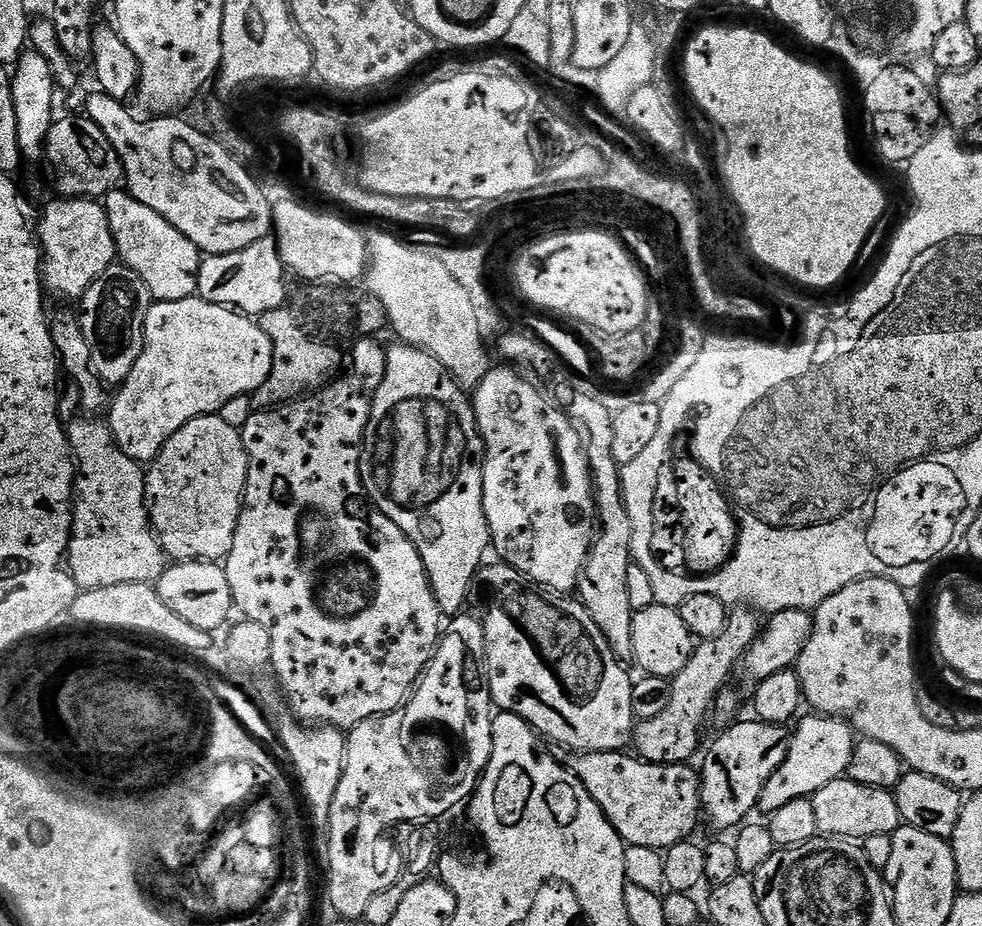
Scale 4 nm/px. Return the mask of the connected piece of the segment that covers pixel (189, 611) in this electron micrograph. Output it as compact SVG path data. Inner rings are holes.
M198 560L173 563L165 567L160 579L155 581L154 587L167 608L174 610L174 614L186 618L191 624L198 624L204 632L219 633L219 628L224 623L225 625L229 623L228 615L233 615L230 582L219 563ZM200 572L204 572L204 584L200 584Z

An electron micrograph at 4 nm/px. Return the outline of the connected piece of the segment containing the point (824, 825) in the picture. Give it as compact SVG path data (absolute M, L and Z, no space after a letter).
M847 778L822 786L811 801L818 817L818 833L828 838L863 842L868 836L891 836L902 824L898 802L889 789L862 786Z

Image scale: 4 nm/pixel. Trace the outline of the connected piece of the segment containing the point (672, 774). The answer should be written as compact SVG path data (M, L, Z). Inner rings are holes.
M582 752L573 755L570 771L586 786L586 790L598 802L605 818L618 830L625 845L633 848L655 848L667 850L675 844L689 839L692 831L702 824L702 809L700 806L700 777L697 769L682 764L651 764L640 759L639 755L623 752Z

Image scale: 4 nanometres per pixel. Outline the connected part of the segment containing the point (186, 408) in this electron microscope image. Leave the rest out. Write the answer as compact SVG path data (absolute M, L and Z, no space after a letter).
M199 295L185 300L161 300L153 303L146 314L144 323L144 345L142 354L138 354L138 362L134 362L134 370L124 383L119 385L120 392L111 397L110 411L106 419L112 428L116 445L131 460L151 462L166 446L166 442L186 422L199 416L211 416L219 413L230 398L251 396L270 378L274 350L266 330L253 317L236 311L235 308L223 308L201 300Z

